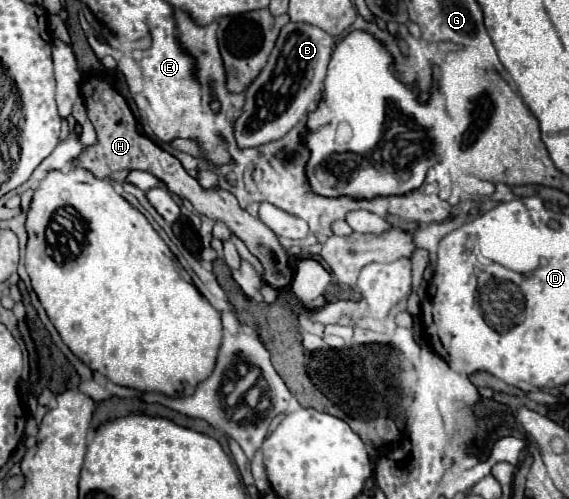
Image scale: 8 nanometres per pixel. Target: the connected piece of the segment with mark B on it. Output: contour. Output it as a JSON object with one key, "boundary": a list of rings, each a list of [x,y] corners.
{"boundary":[[[289,21],[281,29],[267,65],[245,91],[243,115],[235,123],[235,137],[241,149],[281,139],[309,113],[323,89],[333,43],[335,39],[329,33],[307,23]]]}

